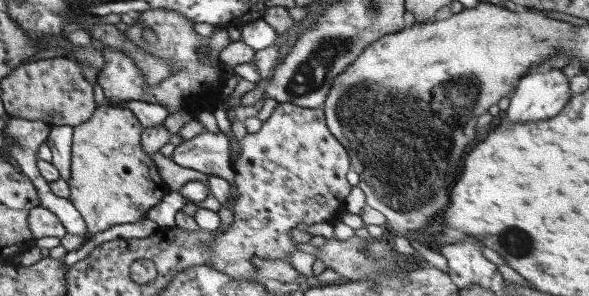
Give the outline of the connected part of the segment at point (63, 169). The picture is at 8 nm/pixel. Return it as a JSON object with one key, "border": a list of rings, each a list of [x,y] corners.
{"border":[[[54,125],[48,134],[46,144],[52,152],[52,164],[59,170],[59,175],[70,182],[71,146],[73,127],[68,125]]]}

